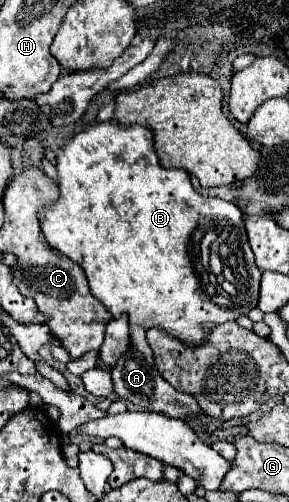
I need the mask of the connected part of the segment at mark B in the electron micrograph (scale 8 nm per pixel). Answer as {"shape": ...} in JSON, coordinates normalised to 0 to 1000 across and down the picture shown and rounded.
{"shape":[[[401,239],[318,243],[284,263],[270,263],[242,279],[228,279],[228,287],[215,287],[208,299],[215,303],[194,311],[194,343],[201,343],[208,390],[173,410],[159,410],[159,414],[145,414],[131,422],[138,454],[145,454],[145,462],[152,462],[173,490],[187,490],[221,510],[235,510],[242,518],[256,518],[263,526],[284,530],[284,538],[304,550],[318,590],[332,598],[346,598],[360,606],[360,614],[394,633],[408,633],[415,625],[436,622],[450,629],[450,645],[478,645],[491,653],[547,649],[547,653],[567,653],[581,665],[630,673],[630,681],[699,685],[706,681],[706,661],[699,661],[706,645],[768,645],[768,641],[789,641],[789,637],[817,637],[824,629],[851,629],[872,614],[886,614],[893,578],[900,578],[900,546],[907,542],[879,526],[879,506],[872,506],[872,498],[858,490],[837,422],[803,402],[782,402],[782,398],[761,398],[761,394],[706,394],[706,390],[692,390],[664,375],[651,343],[616,339],[616,335],[595,335],[595,339],[561,335],[547,327],[547,311],[533,303],[533,275],[526,275],[526,263],[512,255],[498,255],[484,247],[436,251],[436,247],[415,247]]]}

